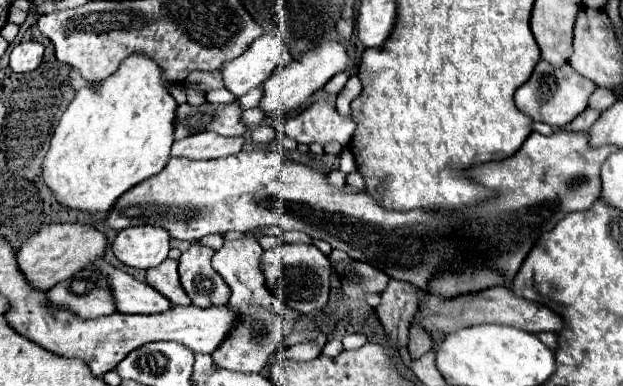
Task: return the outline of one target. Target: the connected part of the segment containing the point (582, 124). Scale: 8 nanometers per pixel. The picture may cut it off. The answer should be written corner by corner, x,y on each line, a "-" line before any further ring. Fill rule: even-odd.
584,110
582,114
578,114
578,118
568,122
566,126
562,126
562,130
568,130
568,132
588,132
588,128
594,124
594,120
598,116
600,116
600,112
596,112
596,110

